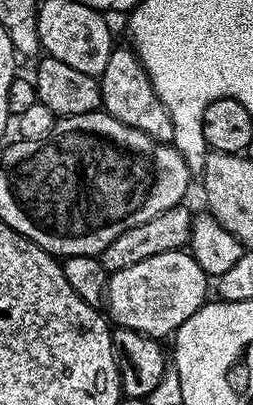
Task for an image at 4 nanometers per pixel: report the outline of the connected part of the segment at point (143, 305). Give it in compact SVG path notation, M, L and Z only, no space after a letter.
M184 249L162 251L162 255L150 255L150 259L142 259L142 263L134 263L131 267L122 267L122 271L107 274L106 313L113 326L157 339L171 338L176 329L182 327L182 323L186 323L186 319L190 319L194 311L201 309L209 300L208 284L208 274L198 267L191 252Z

